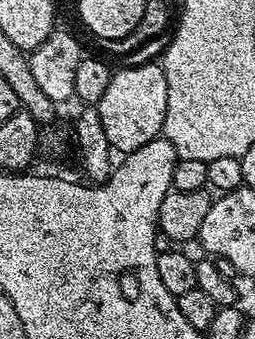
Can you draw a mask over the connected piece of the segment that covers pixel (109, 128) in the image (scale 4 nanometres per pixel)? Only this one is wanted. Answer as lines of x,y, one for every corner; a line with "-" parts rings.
158,62
139,63
136,67
123,67
112,74
109,89
97,105
105,137
109,137
112,152
130,153
141,149
149,141
160,138
165,121
165,101
169,101
169,89
165,85
165,73

